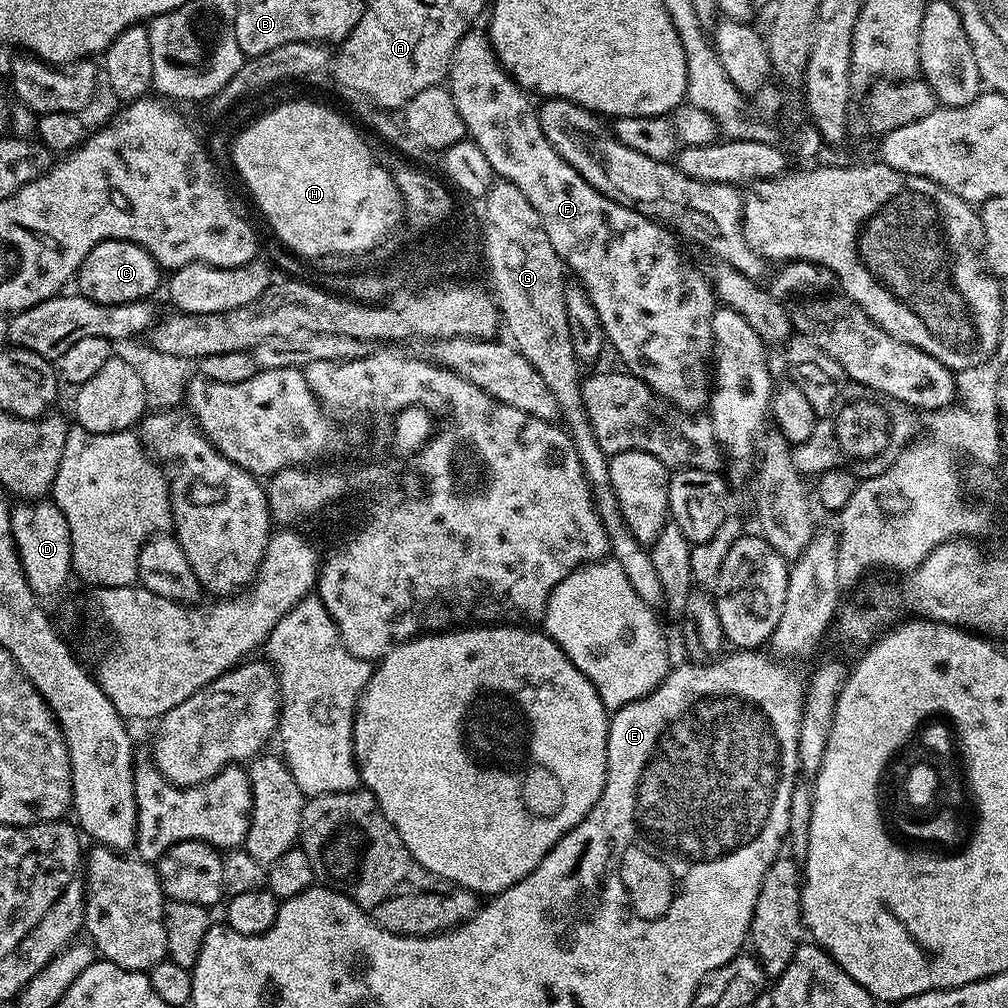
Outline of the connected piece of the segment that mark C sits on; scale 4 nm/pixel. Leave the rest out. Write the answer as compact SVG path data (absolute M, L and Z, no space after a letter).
M103 240L82 262L76 271L74 284L77 284L79 295L90 298L99 304L129 304L135 300L151 297L156 287L161 287L161 269L156 259L142 246L125 240Z

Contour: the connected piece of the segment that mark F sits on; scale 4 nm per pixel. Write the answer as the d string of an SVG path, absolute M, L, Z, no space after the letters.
M470 30L458 42L458 46L452 55L452 61L448 67L448 75L446 77L446 87L454 98L454 106L458 106L458 114L462 114L462 122L464 123L464 131L471 140L482 150L482 154L486 154L486 162L490 162L493 173L501 180L508 180L514 186L518 186L518 190L522 190L522 194L526 194L526 198L530 202L530 206L534 206L534 210L538 210L538 218L542 218L542 226L546 230L546 238L550 238L550 246L554 246L554 250L560 255L564 261L567 271L572 272L582 285L584 293L590 298L590 302L594 306L594 310L598 310L598 318L604 327L604 335L607 343L616 347L616 352L620 355L620 360L625 369L637 376L651 392L655 392L665 404L673 409L689 414L700 414L709 407L710 404L710 361L712 360L712 319L718 307L716 299L716 291L712 288L712 281L707 275L704 276L692 264L684 261L684 256L680 253L680 248L676 245L672 238L673 233L669 231L665 225L655 221L651 216L644 216L634 208L627 208L618 202L614 202L610 198L603 196L598 190L594 190L594 186L590 186L590 182L586 182L578 174L578 170L574 170L574 166L570 166L561 156L554 150L554 146L550 146L548 139L542 134L542 126L538 115L537 105L532 105L533 97L529 95L525 89L521 88L520 83L501 64L497 58L495 50L492 48L492 41L488 39L483 31Z

